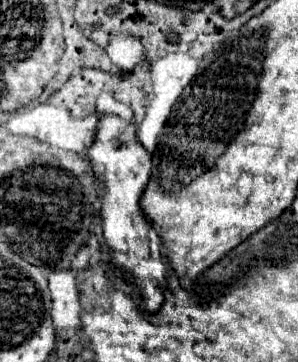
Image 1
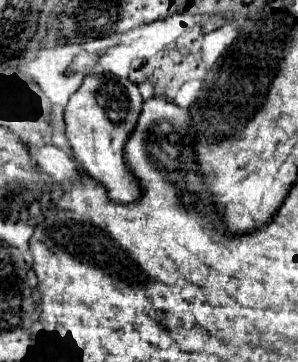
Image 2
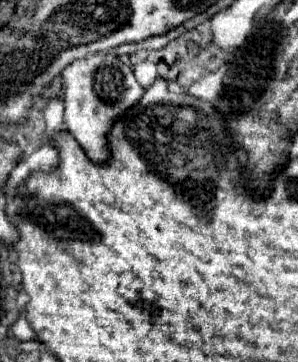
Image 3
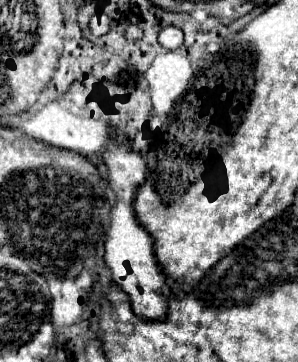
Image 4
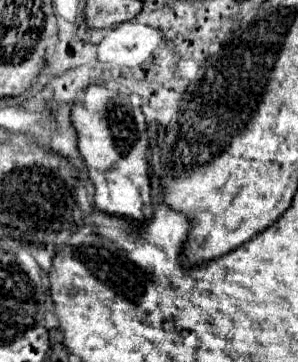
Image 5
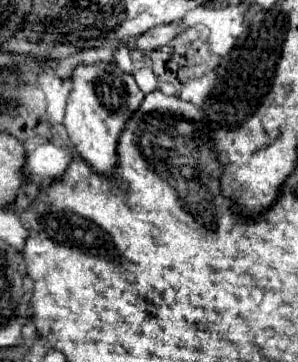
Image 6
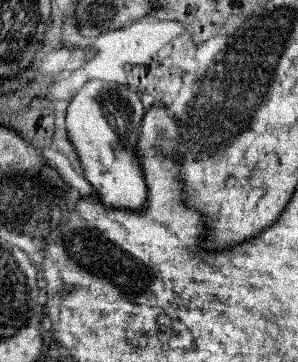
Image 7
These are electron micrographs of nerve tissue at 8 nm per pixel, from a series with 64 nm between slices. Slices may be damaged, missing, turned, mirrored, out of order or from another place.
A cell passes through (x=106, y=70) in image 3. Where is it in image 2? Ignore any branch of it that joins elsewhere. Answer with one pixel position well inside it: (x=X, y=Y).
(x=102, y=115)

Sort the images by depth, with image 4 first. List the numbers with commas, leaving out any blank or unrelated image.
4, 1, 5, 7, 2, 6, 3

